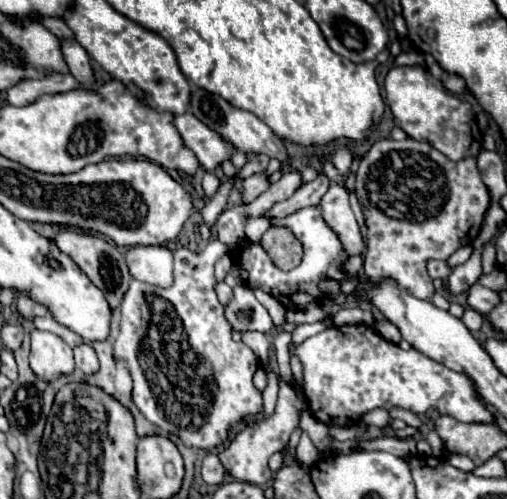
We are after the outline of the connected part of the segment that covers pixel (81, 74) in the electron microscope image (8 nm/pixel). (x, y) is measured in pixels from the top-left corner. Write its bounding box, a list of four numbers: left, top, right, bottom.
[61,40,93,86]

